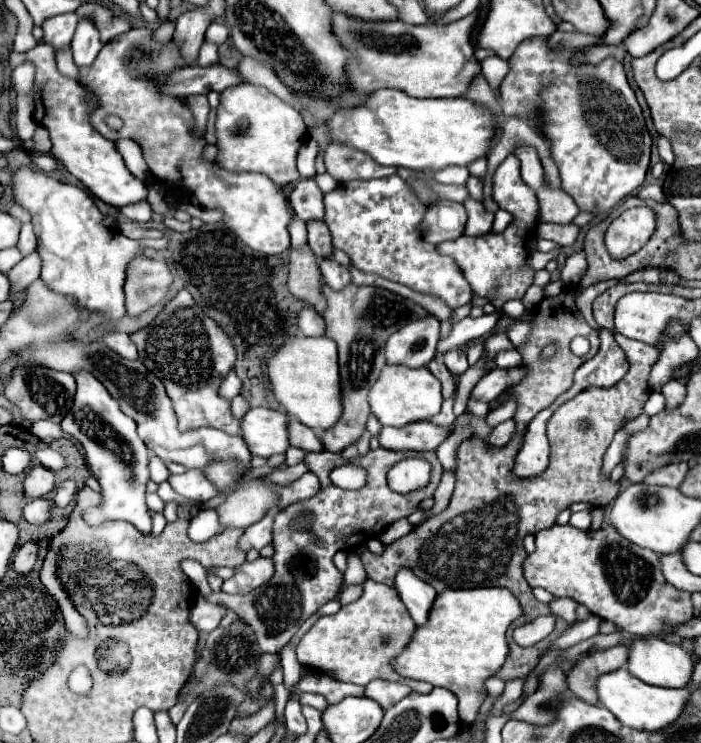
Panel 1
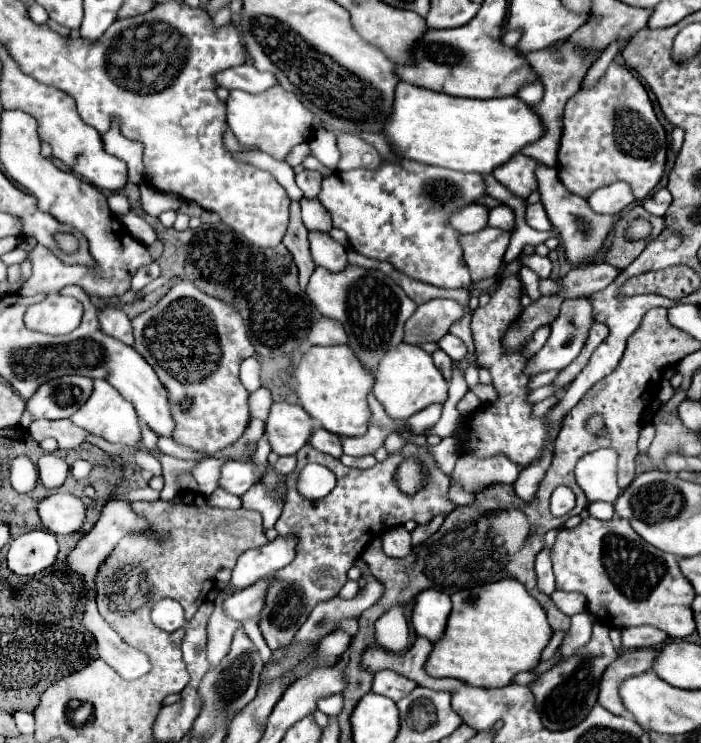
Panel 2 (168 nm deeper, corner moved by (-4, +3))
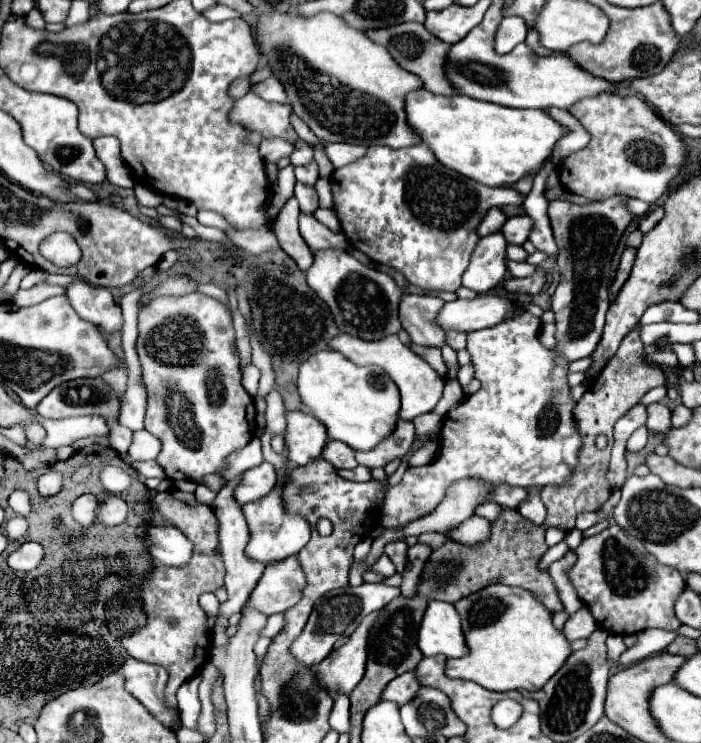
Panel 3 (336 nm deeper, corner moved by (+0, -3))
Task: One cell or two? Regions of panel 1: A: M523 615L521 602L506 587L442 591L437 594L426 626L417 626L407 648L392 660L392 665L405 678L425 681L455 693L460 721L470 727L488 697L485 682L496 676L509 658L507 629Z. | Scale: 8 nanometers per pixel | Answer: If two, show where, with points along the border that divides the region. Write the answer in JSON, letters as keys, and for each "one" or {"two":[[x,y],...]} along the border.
{"A":"one"}

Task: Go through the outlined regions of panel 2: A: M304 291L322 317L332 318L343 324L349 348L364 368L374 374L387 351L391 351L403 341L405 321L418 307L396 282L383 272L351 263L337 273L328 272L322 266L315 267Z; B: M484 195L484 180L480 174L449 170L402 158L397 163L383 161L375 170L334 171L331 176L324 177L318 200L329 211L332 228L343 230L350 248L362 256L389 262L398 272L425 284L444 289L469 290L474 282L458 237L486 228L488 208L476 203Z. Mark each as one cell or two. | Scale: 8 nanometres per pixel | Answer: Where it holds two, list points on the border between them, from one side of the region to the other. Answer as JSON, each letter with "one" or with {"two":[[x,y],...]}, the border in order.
{"A":"one","B":{"two":[[475,203],[462,205],[454,210],[446,220],[460,234]]}}

